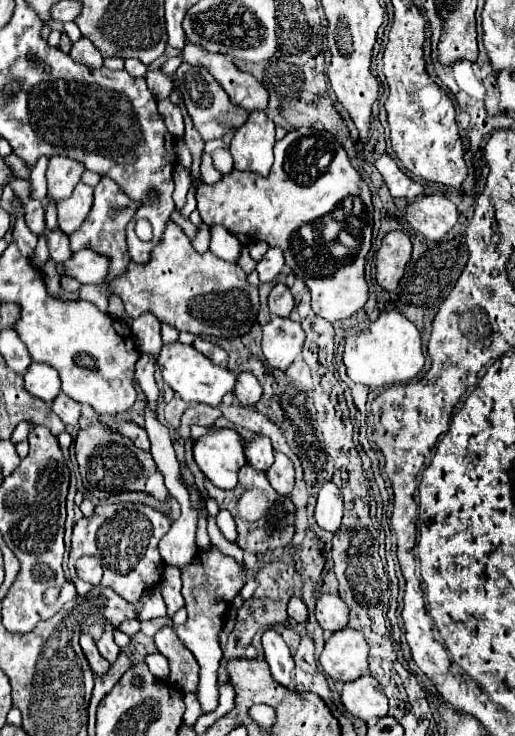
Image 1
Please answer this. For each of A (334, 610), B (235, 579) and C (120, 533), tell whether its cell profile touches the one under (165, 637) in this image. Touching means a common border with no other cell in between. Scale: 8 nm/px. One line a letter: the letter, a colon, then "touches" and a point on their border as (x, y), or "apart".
A: apart
B: touches (193, 656)
C: apart

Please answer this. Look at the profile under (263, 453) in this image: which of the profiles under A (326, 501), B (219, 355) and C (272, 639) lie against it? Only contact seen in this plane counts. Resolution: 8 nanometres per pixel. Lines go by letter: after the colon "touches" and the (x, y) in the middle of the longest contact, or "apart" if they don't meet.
A: apart
B: apart
C: apart

